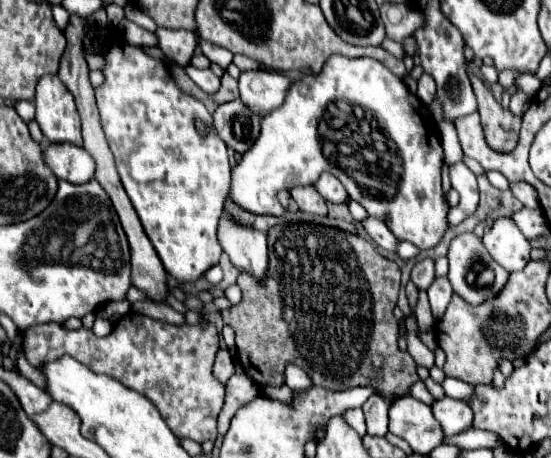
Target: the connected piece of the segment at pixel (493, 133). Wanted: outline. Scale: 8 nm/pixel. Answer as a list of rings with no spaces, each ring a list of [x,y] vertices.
[[[466,65],[466,71],[470,75],[474,95],[478,99],[478,113],[482,117],[482,127],[488,145],[500,153],[512,151],[518,145],[520,117],[512,115],[508,109],[502,109],[502,105],[494,99],[488,85],[472,73],[470,65]]]

